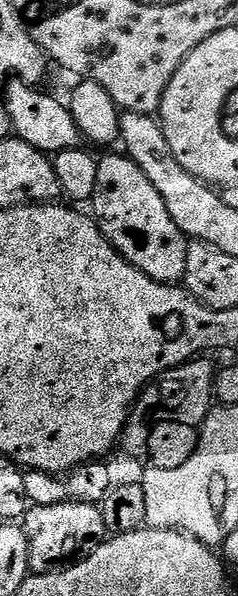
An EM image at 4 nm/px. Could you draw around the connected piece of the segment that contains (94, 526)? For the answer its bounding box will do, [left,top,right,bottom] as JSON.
[24,500,108,574]

